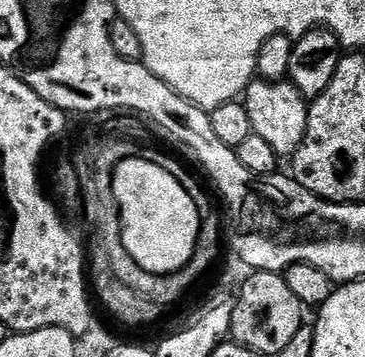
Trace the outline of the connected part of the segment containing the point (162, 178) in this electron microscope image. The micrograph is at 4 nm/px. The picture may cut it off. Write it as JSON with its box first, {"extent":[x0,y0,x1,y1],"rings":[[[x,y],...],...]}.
{"extent":[114,155,204,275],"rings":[[[141,155],[124,159],[114,168],[114,190],[122,212],[122,242],[126,253],[152,275],[165,275],[184,268],[198,246],[198,232],[204,228],[203,214],[198,212],[192,195],[184,191],[182,184],[168,175],[164,167],[156,167],[156,163]]]}

